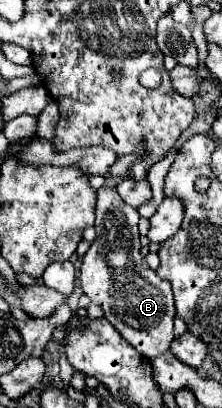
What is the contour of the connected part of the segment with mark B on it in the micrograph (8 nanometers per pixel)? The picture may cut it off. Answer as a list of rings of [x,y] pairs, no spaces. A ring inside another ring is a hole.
[[[112,187],[98,189],[98,203],[96,203],[96,239],[92,241],[92,247],[82,257],[80,267],[80,287],[90,297],[92,303],[100,305],[104,311],[104,317],[116,327],[116,331],[144,357],[156,357],[164,351],[168,351],[170,341],[174,339],[172,321],[176,317],[174,311],[174,295],[170,289],[170,283],[160,279],[146,263],[146,259],[140,255],[140,233],[138,233],[138,211],[122,201],[122,197]]]

